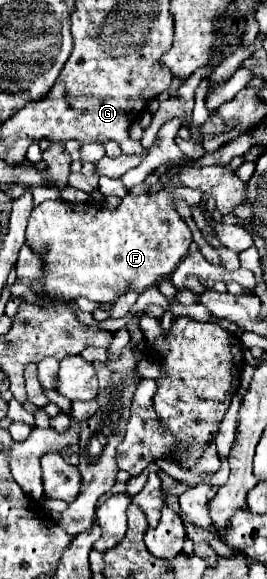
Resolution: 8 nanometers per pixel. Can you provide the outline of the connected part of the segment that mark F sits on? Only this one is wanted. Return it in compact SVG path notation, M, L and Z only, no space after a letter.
M168 188L154 194L142 194L142 196L124 196L120 206L116 210L106 210L102 206L94 204L68 204L68 202L42 202L32 210L28 230L26 230L26 242L40 252L48 264L44 268L44 292L52 298L88 298L92 302L116 302L120 294L126 290L136 290L138 294L146 288L158 284L166 276L174 272L178 262L186 256L188 246L192 244L192 232L186 228L186 222L180 218L176 208L172 206L174 196L180 196L186 200L188 206L200 204L202 192L196 188Z

